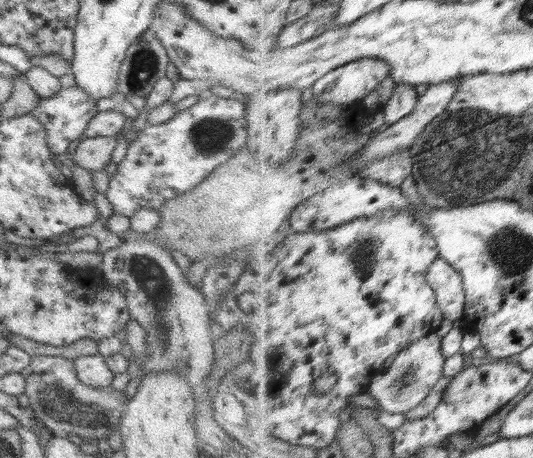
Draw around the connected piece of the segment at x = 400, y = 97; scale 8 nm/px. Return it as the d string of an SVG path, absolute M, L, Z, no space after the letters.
M397 83L391 99L383 108L388 129L408 117L418 106L419 100L420 95L415 84Z

